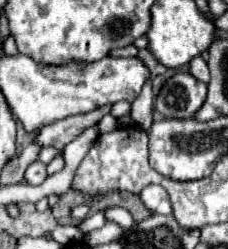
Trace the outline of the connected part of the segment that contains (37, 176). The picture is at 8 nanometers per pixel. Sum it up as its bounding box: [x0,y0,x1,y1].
[25,162,47,186]

